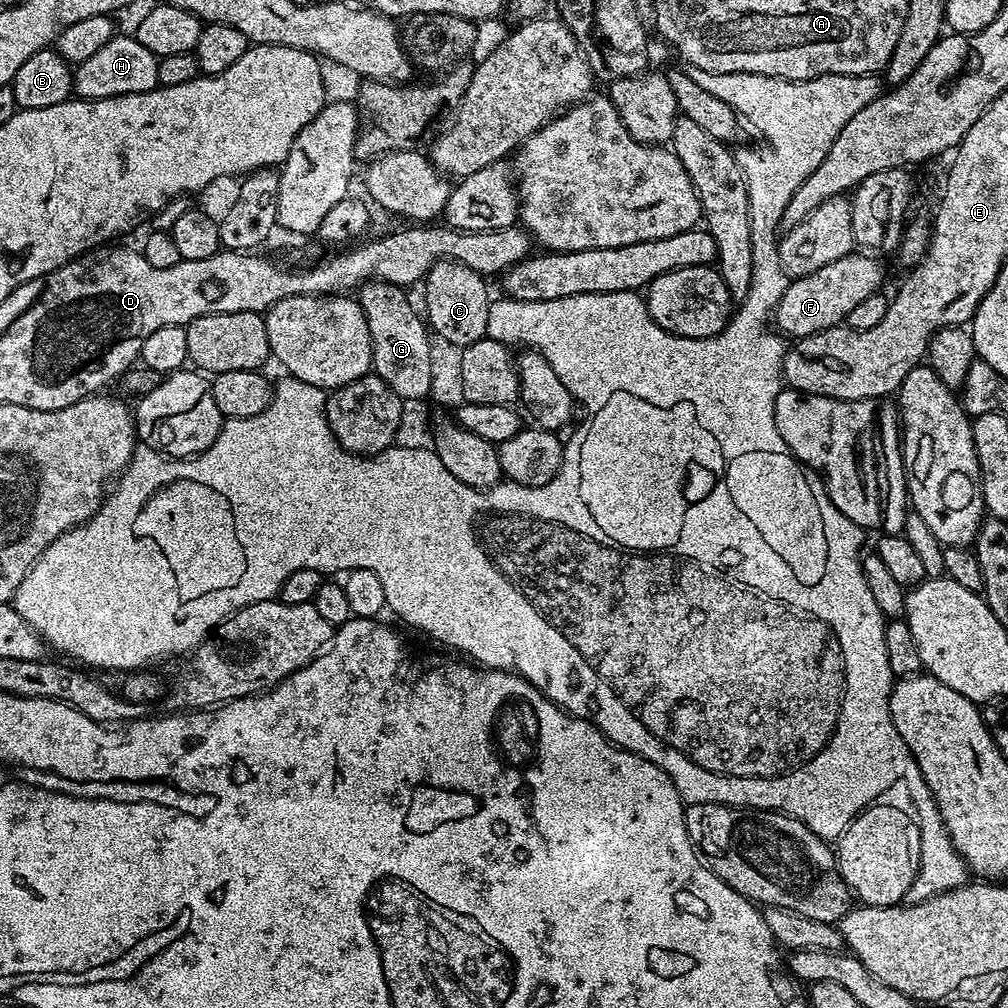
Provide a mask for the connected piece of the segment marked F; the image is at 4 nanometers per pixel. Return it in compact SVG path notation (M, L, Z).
M853 250L848 256L813 273L795 277L778 302L774 313L775 327L785 337L799 338L843 325L854 306L859 306L865 298L870 298L870 294L885 287L884 268L872 256L875 255L864 250Z

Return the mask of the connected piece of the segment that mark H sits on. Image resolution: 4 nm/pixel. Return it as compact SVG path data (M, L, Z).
M118 34L96 51L86 62L75 65L72 74L72 86L75 95L82 100L101 100L114 98L126 94L150 92L158 85L158 66L160 57L155 56L142 42L138 42L135 35Z

